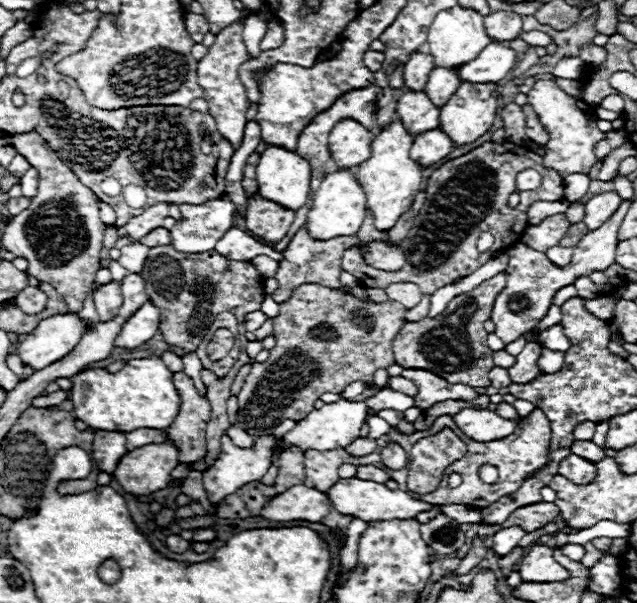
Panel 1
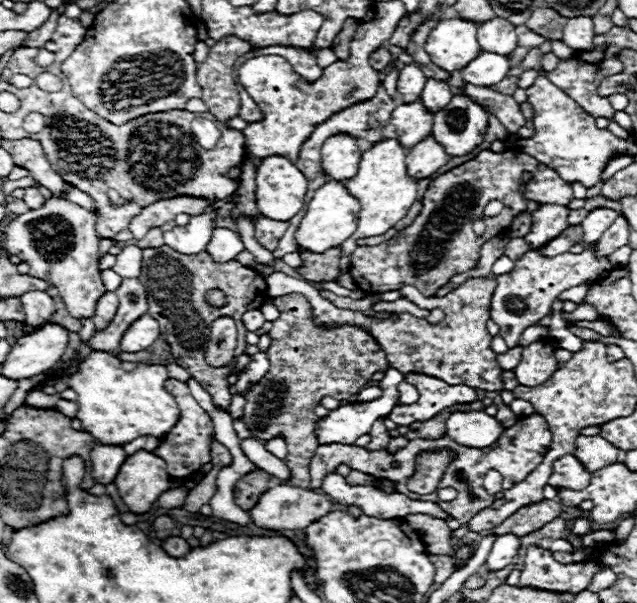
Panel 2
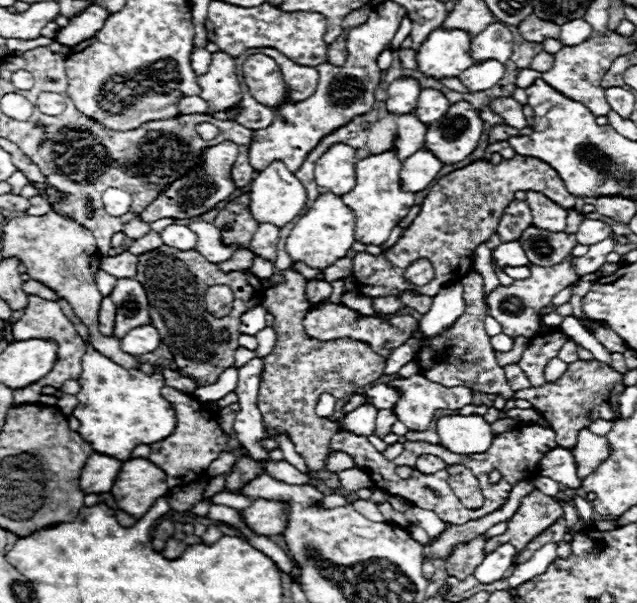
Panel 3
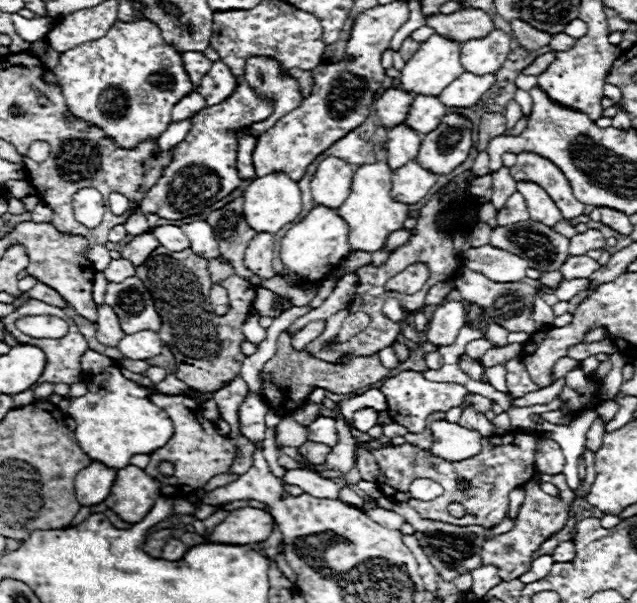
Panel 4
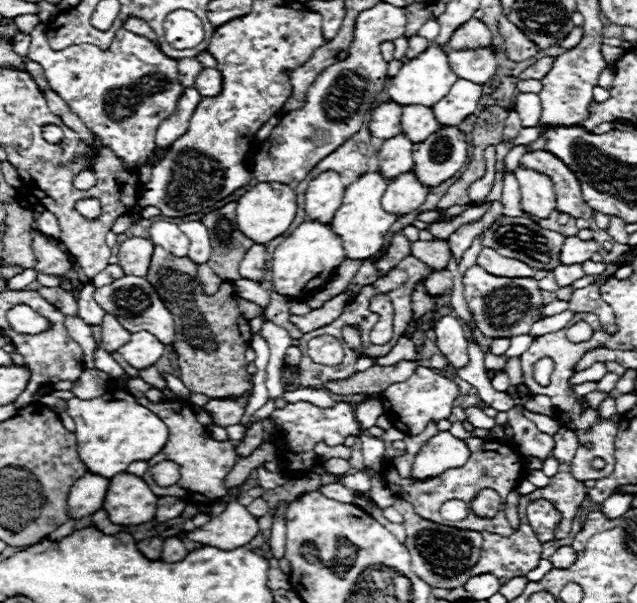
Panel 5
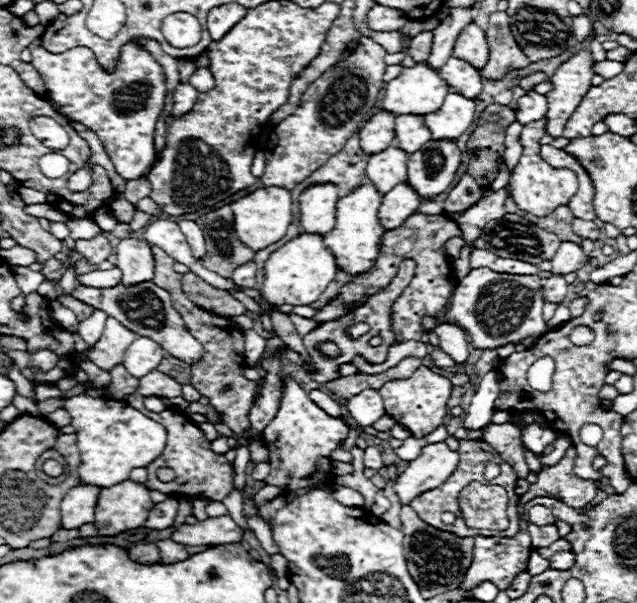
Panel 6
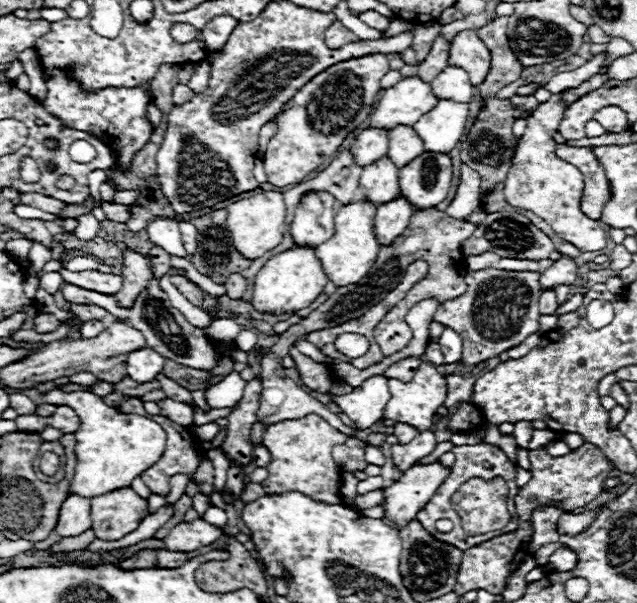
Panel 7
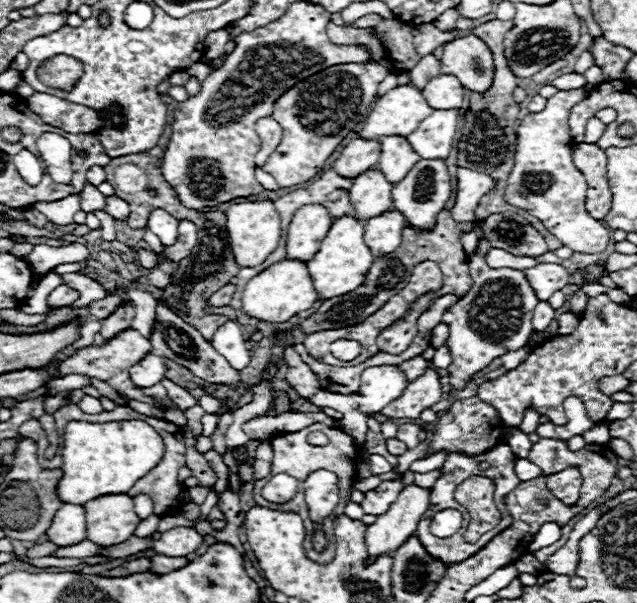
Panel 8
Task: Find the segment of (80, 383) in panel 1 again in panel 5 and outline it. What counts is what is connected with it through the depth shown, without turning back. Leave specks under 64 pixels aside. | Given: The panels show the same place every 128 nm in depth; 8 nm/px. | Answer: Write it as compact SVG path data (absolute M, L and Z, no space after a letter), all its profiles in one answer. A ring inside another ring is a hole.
M66 316L66 326L68 326L68 334L72 334L72 338L76 338L76 342L80 342L80 346L84 350L84 366L96 368L96 364L94 364L96 342L92 338L90 326L78 316ZM112 386L106 394L92 400L72 398L66 412L76 422L74 434L80 460L88 466L88 472L104 478L126 472L128 464L136 460L150 460L168 442L168 426L120 386Z

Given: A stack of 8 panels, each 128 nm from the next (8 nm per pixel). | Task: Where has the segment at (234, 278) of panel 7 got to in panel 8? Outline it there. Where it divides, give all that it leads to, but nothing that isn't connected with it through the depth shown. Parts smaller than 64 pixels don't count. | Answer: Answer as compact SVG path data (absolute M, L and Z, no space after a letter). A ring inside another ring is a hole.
M228 284L228 286L220 288L216 294L212 294L212 296L208 298L208 302L210 302L212 306L228 306L230 300L232 300L232 296L234 296L234 292L236 292L236 286L234 286L234 284Z

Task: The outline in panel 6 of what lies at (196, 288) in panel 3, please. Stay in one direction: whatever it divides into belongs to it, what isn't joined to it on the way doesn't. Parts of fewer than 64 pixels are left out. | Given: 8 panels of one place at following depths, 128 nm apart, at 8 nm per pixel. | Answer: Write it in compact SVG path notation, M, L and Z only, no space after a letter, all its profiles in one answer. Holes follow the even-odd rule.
M152 246L152 254L154 254L154 278L152 282L156 282L156 286L164 288L170 292L172 304L174 308L180 312L180 316L184 318L190 334L204 346L204 354L200 358L198 364L190 366L190 384L210 400L210 406L214 406L222 416L228 428L234 430L238 446L242 444L242 430L248 428L250 430L250 422L248 422L248 412L252 406L252 398L254 398L254 390L256 390L256 382L244 378L244 334L240 330L238 324L234 324L228 316L220 316L212 310L204 310L200 306L196 306L182 290L182 278L184 274L174 272L174 260L164 254L164 250Z

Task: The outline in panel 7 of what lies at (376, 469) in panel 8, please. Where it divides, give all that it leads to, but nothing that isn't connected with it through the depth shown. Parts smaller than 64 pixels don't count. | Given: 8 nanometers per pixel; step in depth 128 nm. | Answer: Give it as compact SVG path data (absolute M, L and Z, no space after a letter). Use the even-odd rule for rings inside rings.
M366 444L366 452L364 452L364 460L366 460L368 464L376 464L376 466L382 466L382 464L386 462L384 454L382 454L382 452L378 450L378 448L370 446L370 444Z

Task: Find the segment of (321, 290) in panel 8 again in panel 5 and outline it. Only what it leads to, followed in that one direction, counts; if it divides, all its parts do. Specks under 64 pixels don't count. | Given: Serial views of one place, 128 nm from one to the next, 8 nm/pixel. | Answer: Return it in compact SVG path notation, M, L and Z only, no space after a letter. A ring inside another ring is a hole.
M366 172L346 188L342 206L336 210L336 214L332 218L332 228L344 242L346 258L366 260L366 258L374 256L384 246L392 224L400 218L400 214L384 212L384 208L380 204L380 198L386 192L386 186L388 186L388 180L380 172Z

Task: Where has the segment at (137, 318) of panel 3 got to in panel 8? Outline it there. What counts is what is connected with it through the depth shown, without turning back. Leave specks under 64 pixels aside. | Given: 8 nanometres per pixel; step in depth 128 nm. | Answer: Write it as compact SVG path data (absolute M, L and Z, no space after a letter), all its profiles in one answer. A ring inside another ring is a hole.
M60 284L56 290L50 292L48 296L48 306L54 308L54 306L70 306L72 302L76 302L80 298L80 294L76 290L72 290L70 286L66 284ZM158 300L158 306L156 306L156 322L154 322L150 342L152 342L154 354L160 354L162 358L170 358L170 360L186 366L194 376L204 378L206 382L234 386L240 380L238 372L212 348L212 344L194 326L184 322L174 310L170 310L166 304L162 304L162 300Z

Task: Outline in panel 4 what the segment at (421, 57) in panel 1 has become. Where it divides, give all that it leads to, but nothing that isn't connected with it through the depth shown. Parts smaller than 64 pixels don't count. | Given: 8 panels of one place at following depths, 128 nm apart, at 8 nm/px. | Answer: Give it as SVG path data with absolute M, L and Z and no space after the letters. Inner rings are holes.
M388 88L376 102L376 114L378 114L380 122L386 128L392 128L392 126L404 122L408 116L408 110L412 106L412 100L414 100L414 94L404 92L402 88Z

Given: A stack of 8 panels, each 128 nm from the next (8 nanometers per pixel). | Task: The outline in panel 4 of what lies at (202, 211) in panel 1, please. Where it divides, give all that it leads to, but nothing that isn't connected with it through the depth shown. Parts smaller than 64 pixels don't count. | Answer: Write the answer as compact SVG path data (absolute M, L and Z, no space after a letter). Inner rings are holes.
M172 224L158 226L158 228L152 230L152 234L156 234L158 242L162 246L166 246L168 250L186 250L186 248L190 248L188 236L178 226L172 226Z

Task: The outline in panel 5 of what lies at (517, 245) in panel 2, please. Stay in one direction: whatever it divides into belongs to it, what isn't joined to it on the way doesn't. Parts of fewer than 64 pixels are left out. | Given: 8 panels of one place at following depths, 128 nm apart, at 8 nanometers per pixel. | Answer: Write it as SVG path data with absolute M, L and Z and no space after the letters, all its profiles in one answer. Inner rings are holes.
M484 248L480 252L476 264L480 268L488 270L488 274L502 276L502 278L532 278L534 276L534 268L530 268L528 264L524 264L524 262L520 262L516 258L500 256L492 248Z

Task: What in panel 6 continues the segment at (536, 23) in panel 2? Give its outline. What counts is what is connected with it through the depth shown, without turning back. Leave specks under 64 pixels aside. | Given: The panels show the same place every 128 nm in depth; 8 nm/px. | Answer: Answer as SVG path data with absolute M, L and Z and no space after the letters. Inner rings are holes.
M494 12L490 16L486 38L490 46L490 58L488 58L488 64L482 68L484 78L500 78L506 72L512 72L516 68L524 68L530 64L528 56L520 50L520 46L516 44L508 28L506 12Z

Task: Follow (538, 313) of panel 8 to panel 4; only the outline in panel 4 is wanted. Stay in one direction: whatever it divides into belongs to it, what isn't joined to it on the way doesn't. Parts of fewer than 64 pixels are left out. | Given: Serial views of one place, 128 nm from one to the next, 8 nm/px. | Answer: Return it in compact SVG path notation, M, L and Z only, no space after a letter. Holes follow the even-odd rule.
M584 254L584 256L568 256L560 272L564 274L564 280L572 280L572 278L590 278L590 274L598 268L600 264Z

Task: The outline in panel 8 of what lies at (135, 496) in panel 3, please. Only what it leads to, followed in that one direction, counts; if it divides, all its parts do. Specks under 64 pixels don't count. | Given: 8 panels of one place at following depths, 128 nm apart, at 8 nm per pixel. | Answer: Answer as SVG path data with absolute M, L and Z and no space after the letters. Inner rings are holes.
M106 494L84 504L88 540L100 546L126 542L142 522L128 494Z

